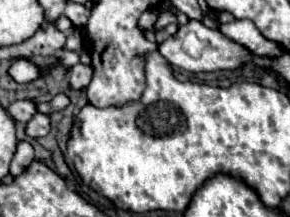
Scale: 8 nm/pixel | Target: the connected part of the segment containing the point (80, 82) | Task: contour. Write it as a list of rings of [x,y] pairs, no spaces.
[[[75,64],[75,66],[69,70],[69,84],[71,84],[71,88],[81,90],[81,88],[85,88],[85,86],[91,82],[91,76],[93,76],[93,68],[91,68],[91,66]]]

